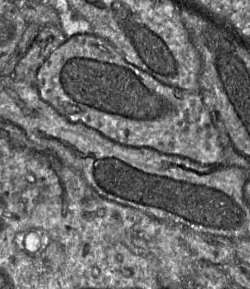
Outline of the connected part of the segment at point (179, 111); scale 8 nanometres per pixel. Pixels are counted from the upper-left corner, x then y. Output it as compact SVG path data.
M77 34L40 66L35 86L43 101L72 123L83 123L119 144L146 147L202 165L223 165L219 132L201 93L166 85L128 63L109 41Z

